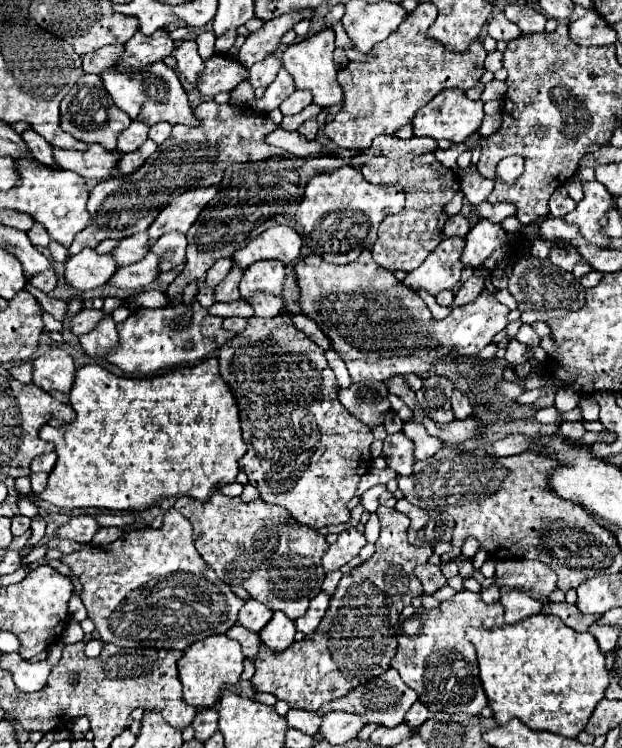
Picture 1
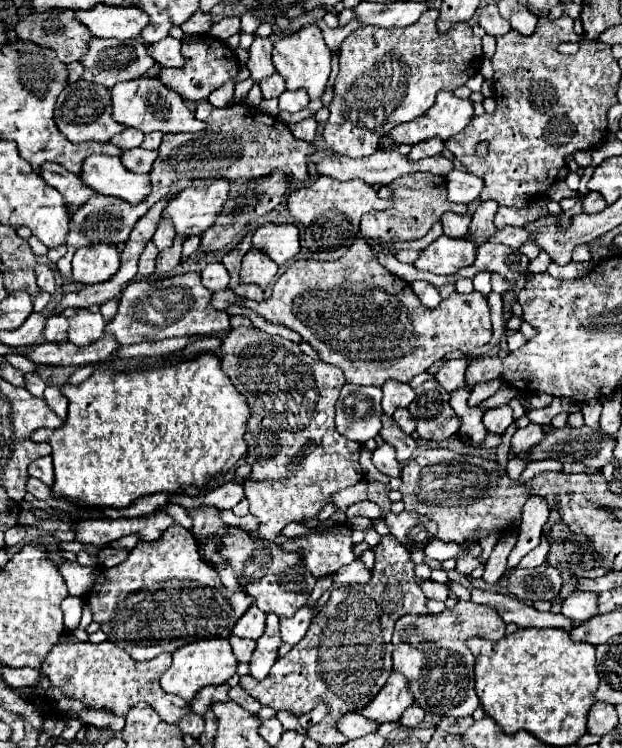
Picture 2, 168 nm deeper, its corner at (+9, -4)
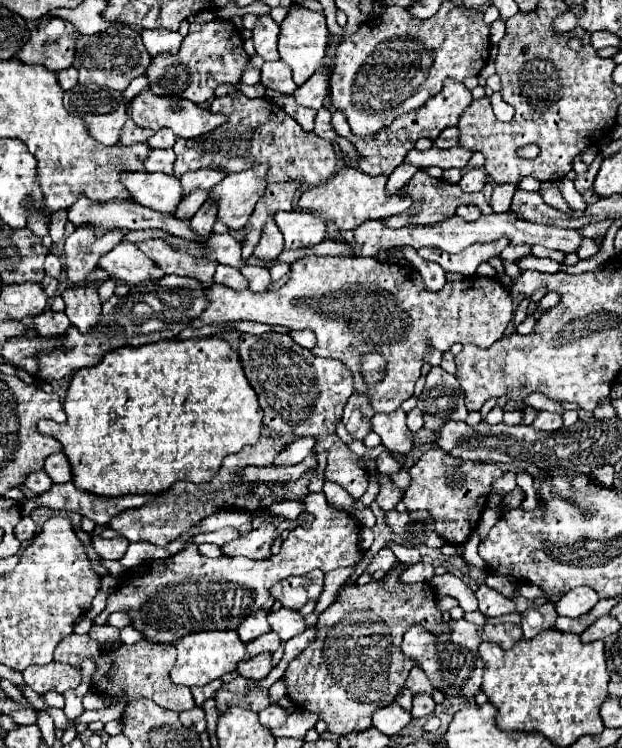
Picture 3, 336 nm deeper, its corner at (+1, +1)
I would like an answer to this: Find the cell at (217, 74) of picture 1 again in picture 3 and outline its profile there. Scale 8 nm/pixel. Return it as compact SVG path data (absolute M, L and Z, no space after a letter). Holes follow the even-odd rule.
M215 19L209 23L191 23L181 49L177 53L161 53L153 57L147 67L149 89L155 95L175 95L185 97L193 103L205 103L213 99L213 91L221 83L239 83L249 57L243 49L241 31L225 19Z

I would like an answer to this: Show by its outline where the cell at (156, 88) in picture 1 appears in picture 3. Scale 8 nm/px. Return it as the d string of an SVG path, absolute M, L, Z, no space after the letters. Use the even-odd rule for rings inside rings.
M143 89L137 97L133 97L133 101L129 103L129 117L133 119L135 125L149 127L153 131L159 131L161 127L169 127L177 137L183 137L183 139L193 139L193 137L205 135L227 121L225 115L215 115L209 109L201 109L199 105L195 105L193 101L187 101L187 99L155 97L155 93L151 89Z

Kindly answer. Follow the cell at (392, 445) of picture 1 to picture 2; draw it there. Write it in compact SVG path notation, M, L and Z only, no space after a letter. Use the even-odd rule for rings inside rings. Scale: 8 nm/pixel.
M383 444L381 448L377 448L373 452L373 464L385 476L391 476L391 478L401 476L401 466L393 454L393 446L389 446L389 444Z

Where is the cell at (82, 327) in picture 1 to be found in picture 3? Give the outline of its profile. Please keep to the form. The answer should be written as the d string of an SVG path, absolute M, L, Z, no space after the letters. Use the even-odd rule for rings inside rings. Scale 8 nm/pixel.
M43 311L35 317L35 327L37 327L39 335L43 335L43 337L59 337L59 335L67 333L67 329L71 327L71 321L65 313Z

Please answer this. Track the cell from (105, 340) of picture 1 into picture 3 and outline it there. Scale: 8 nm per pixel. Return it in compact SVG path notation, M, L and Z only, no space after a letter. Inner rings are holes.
M85 285L65 289L63 299L65 299L65 315L81 333L89 333L89 329L99 325L101 301L95 287Z

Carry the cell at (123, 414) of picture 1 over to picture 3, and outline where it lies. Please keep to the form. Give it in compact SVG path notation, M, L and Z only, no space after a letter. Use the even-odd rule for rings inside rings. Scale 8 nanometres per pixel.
M219 337L213 339L187 339L187 341L177 341L177 339L163 339L157 343L149 343L143 347L121 347L115 351L109 351L99 365L95 367L83 367L73 375L73 381L67 389L67 397L63 403L63 409L67 413L67 421L57 425L55 421L39 421L37 429L43 435L55 437L61 445L63 451L71 463L73 471L73 485L87 493L95 495L107 495L107 497L117 497L117 495L127 495L127 493L161 493L169 489L177 481L191 481L191 483L205 483L211 481L217 475L217 469L221 469L221 461L227 455L239 453L245 445L253 445L261 437L263 429L263 411L257 403L257 395L251 389L249 381L245 379L239 363L237 351L231 349L231 345Z

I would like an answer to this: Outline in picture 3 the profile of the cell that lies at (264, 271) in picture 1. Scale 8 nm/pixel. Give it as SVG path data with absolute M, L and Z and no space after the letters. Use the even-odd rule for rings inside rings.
M273 217L265 223L263 227L263 235L253 251L253 255L259 259L259 261L265 261L265 263L275 263L277 257L281 255L283 251L283 235L281 231L277 229Z

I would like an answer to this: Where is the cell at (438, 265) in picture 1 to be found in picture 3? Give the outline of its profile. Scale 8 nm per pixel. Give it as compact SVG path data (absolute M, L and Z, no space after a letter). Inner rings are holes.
M499 239L499 241L491 241L491 243L475 243L455 255L445 253L441 249L425 247L425 249L419 249L419 255L429 261L441 263L441 267L447 273L461 273L463 277L471 277L475 273L475 269L479 267L479 263L489 261L491 257L497 257L507 245L509 245L509 239Z

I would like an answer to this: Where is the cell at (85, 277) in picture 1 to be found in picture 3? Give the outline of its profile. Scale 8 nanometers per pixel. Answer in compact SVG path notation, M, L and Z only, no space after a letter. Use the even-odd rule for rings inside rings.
M117 243L115 249L101 255L99 269L109 273L111 279L123 285L141 285L147 279L159 279L165 273L145 255L135 243Z

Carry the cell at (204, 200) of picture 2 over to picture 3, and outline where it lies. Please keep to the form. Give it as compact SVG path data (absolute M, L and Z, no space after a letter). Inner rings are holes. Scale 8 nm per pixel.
M257 165L241 173L229 173L213 189L207 201L217 205L217 221L225 223L231 231L239 231L253 211L259 197L265 193L267 165Z

